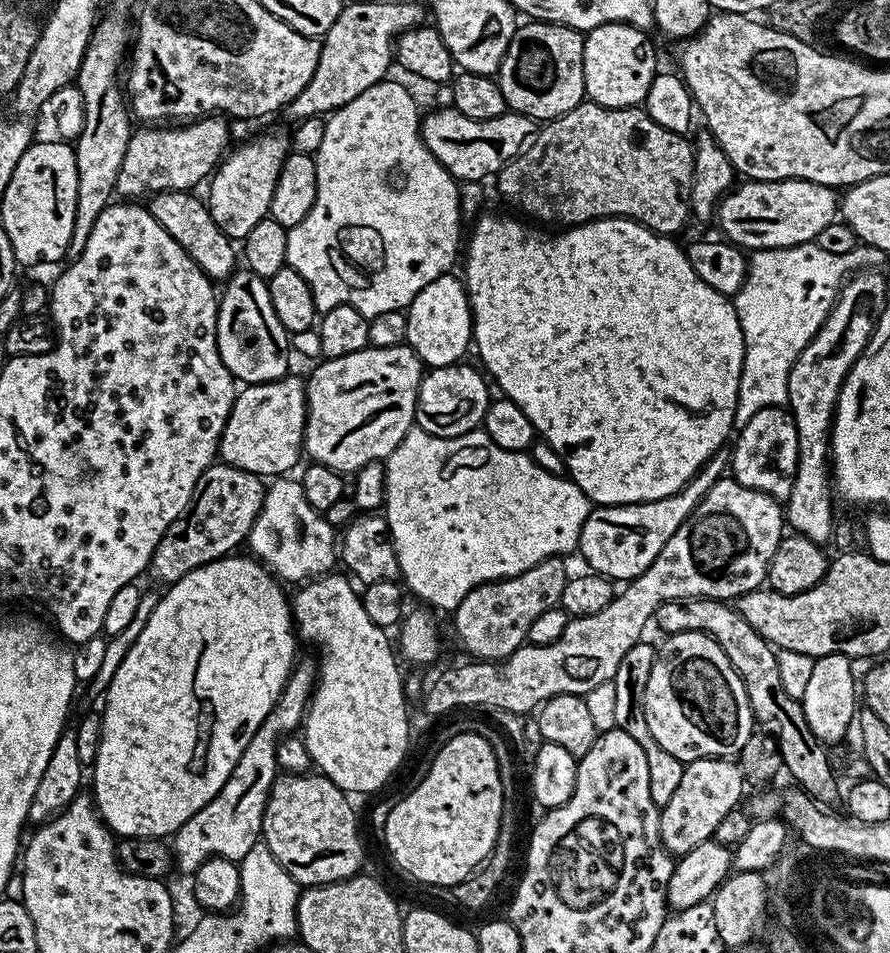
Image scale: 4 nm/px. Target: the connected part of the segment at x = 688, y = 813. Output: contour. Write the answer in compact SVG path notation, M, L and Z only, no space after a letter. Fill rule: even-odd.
M709 758L685 763L682 782L678 782L674 798L670 798L670 802L666 802L666 806L660 810L660 837L664 849L673 857L681 858L699 843L713 839L718 824L738 808L746 783L746 772L736 762L732 758Z

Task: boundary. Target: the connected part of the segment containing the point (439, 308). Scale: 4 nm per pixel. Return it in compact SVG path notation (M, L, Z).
M449 274L434 278L412 299L406 309L406 341L418 358L429 369L441 368L465 359L464 351L469 351L472 339L472 308L468 304L468 290L459 275Z

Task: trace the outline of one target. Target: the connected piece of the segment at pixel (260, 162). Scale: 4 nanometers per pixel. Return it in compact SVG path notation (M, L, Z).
M268 132L265 136L254 137L237 152L229 151L212 173L207 185L206 203L214 222L218 222L229 240L243 241L250 230L254 230L254 226L268 216L270 198L274 198L274 186L278 186L278 174L289 151L290 140L285 133L283 136L280 132Z

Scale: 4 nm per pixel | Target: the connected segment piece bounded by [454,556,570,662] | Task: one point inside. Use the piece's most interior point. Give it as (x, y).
(493, 620)

